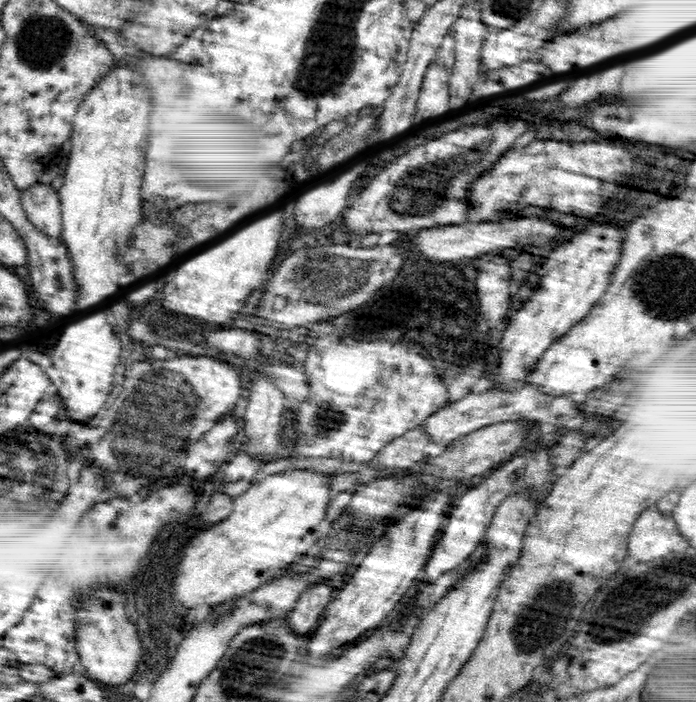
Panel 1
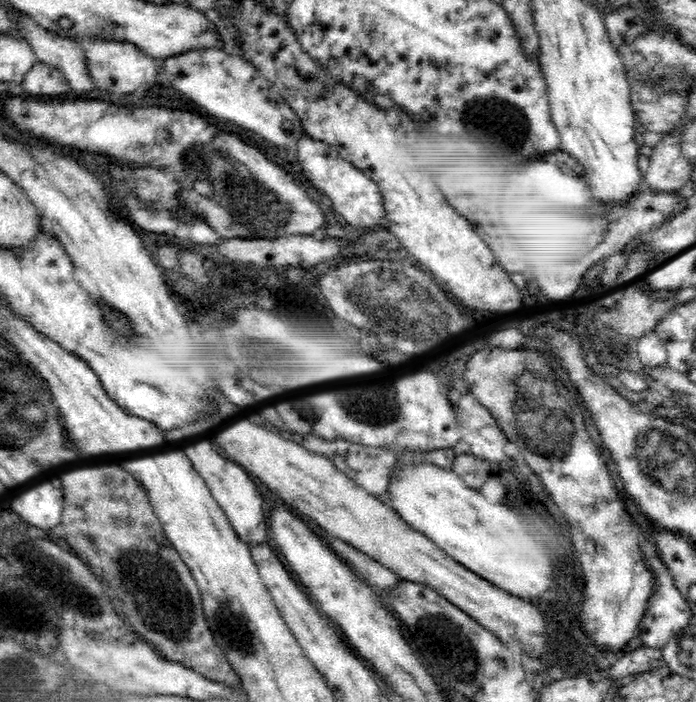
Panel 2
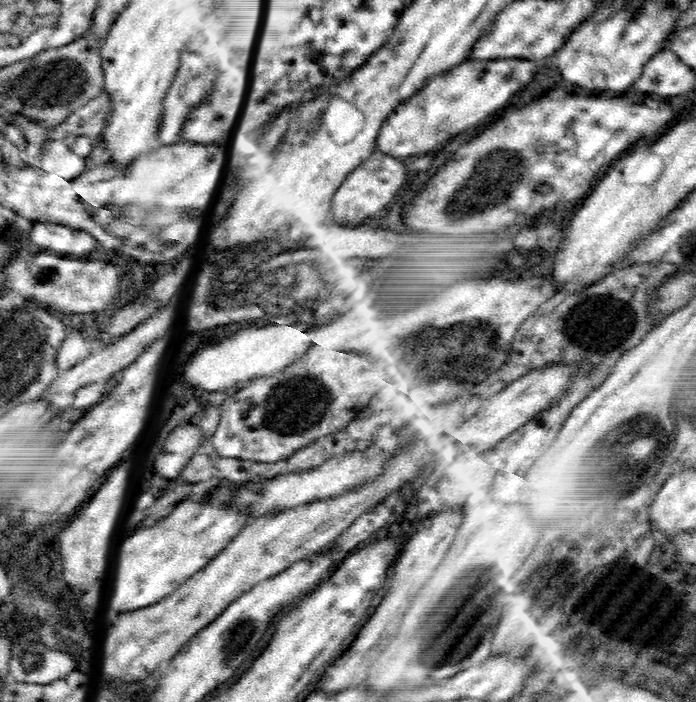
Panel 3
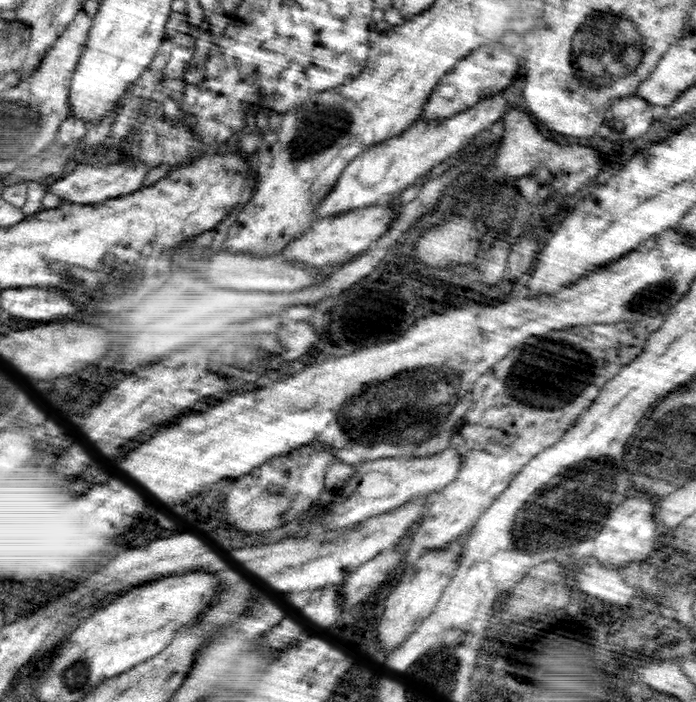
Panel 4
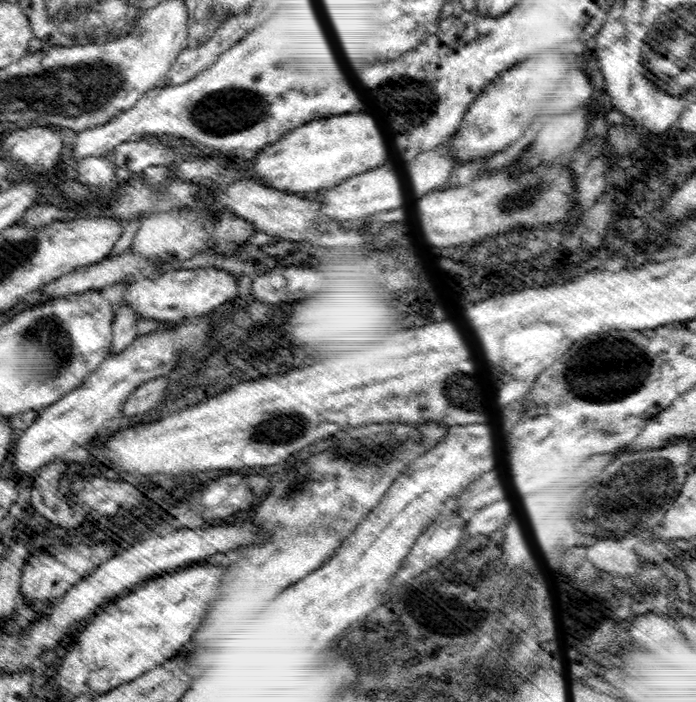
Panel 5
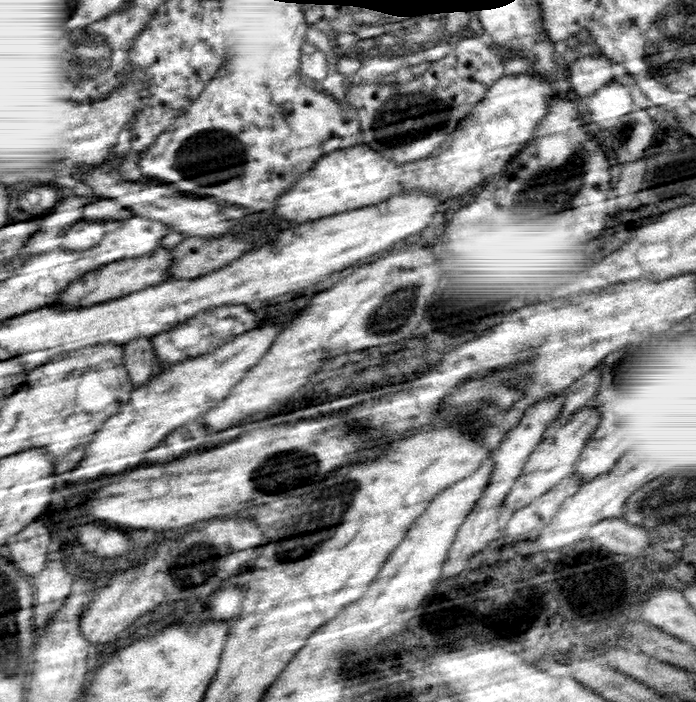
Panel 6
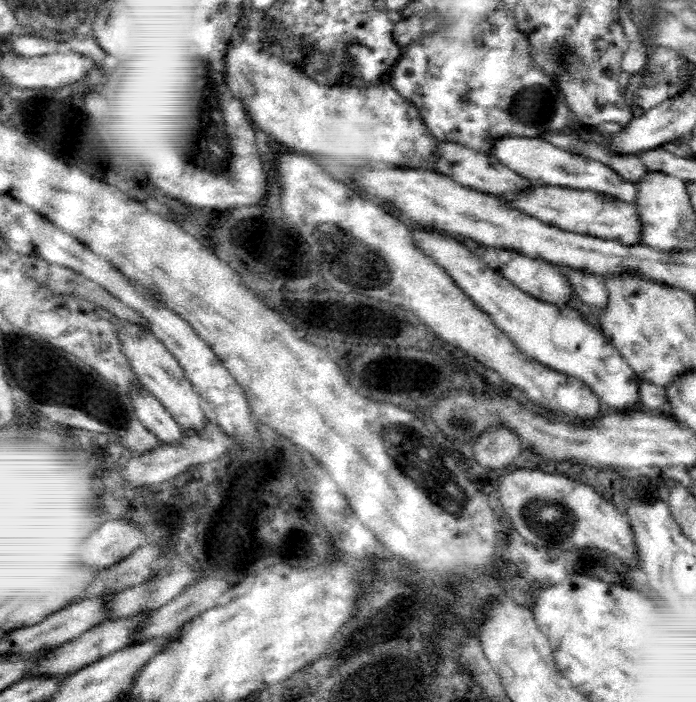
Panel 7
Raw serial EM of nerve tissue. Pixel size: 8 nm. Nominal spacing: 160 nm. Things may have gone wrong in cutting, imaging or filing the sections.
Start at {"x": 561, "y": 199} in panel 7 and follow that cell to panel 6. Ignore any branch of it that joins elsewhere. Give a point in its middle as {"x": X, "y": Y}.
{"x": 112, "y": 281}

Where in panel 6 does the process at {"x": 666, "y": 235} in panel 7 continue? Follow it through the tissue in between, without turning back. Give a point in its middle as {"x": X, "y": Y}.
{"x": 84, "y": 235}

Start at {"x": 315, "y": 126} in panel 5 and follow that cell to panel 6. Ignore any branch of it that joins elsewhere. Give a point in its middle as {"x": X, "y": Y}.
{"x": 497, "y": 127}

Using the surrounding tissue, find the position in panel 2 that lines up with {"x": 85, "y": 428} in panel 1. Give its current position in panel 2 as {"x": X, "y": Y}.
{"x": 605, "y": 409}

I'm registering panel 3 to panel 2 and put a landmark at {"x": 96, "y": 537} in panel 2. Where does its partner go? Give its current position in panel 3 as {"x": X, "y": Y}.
{"x": 600, "y": 548}

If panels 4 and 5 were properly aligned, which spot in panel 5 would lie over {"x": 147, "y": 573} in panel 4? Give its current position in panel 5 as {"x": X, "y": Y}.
{"x": 204, "y": 553}

